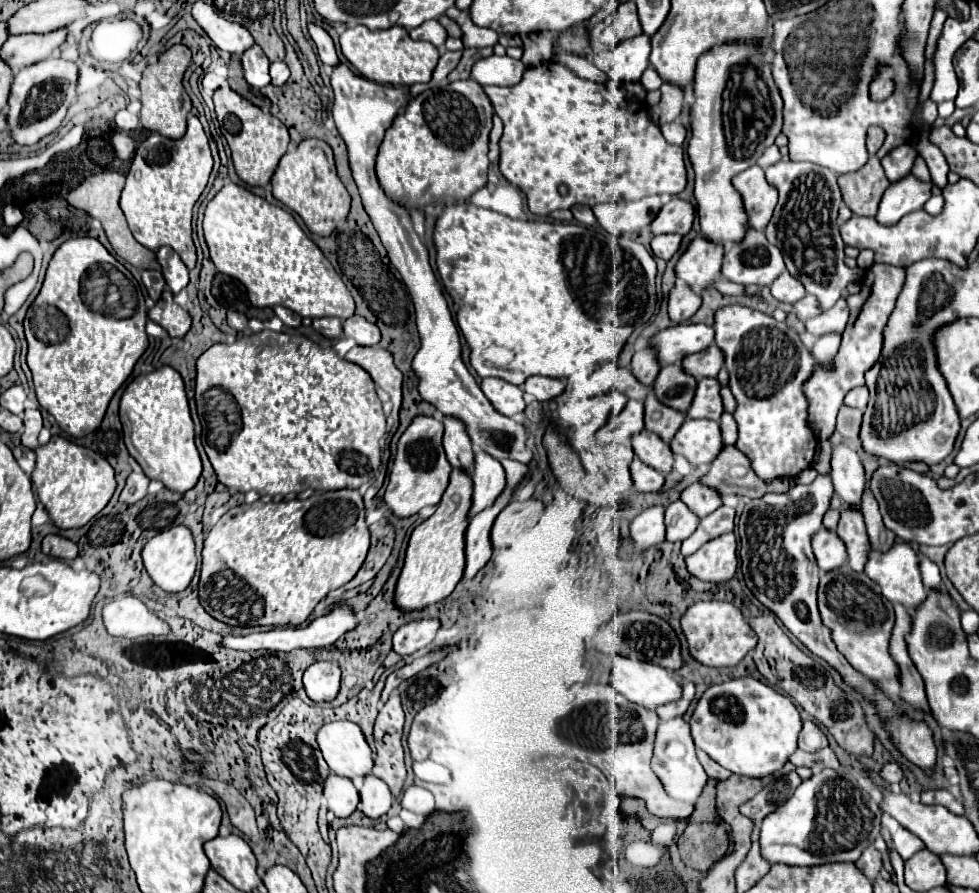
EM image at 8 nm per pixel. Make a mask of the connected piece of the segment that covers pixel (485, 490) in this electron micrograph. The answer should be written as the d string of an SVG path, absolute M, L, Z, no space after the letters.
M476 450L474 454L472 480L474 480L474 502L470 508L470 518L488 508L506 486L502 464L496 458L490 458L490 454L486 454L484 450Z

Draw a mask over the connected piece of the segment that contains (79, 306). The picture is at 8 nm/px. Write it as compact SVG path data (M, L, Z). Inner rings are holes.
M70 238L66 240L52 256L50 264L48 264L48 270L46 270L46 278L44 278L44 284L42 284L42 290L40 294L36 296L36 300L32 302L32 306L28 308L26 312L26 318L24 318L24 332L26 332L26 342L28 342L28 356L26 356L26 362L28 362L28 368L32 372L32 382L34 382L34 390L36 390L36 398L40 402L40 406L44 410L48 410L48 414L54 416L56 424L70 436L74 438L82 438L90 432L94 432L104 414L106 414L106 408L108 408L108 402L110 398L114 396L114 392L126 382L126 378L130 376L136 360L144 354L144 350L148 348L148 336L146 336L146 330L144 330L144 324L146 324L146 304L144 304L144 294L140 290L140 284L136 282L136 278L96 240L96 238Z

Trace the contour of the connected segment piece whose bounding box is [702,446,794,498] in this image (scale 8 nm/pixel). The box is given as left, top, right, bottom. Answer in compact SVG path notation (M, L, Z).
M726 446L718 454L702 484L716 488L720 494L746 494L748 498L762 498L768 492L788 492L794 486L790 478L762 482L754 474L750 460L736 446Z

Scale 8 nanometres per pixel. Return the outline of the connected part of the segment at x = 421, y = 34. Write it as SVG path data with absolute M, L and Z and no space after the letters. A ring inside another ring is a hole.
M436 20L424 22L422 26L412 28L408 34L410 34L412 40L426 40L426 42L432 42L436 48L442 48L442 46L444 46L444 40L446 40L446 30L444 30Z

